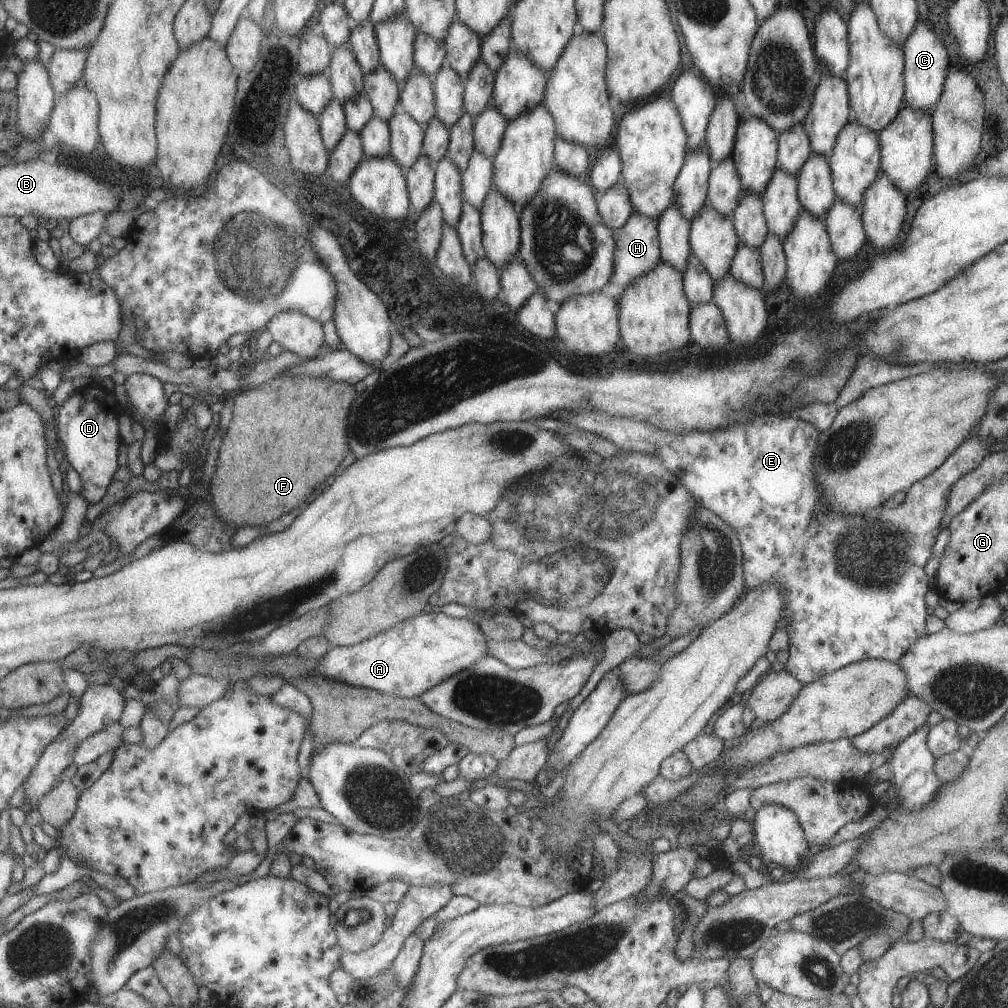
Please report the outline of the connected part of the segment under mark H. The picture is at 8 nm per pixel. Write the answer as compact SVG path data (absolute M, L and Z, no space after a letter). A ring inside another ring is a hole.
M632 211L631 216L618 228L613 231L614 238L614 271L610 276L611 282L617 286L616 302L620 292L634 281L635 277L654 269L661 261L658 241L657 219L645 217L644 214Z

